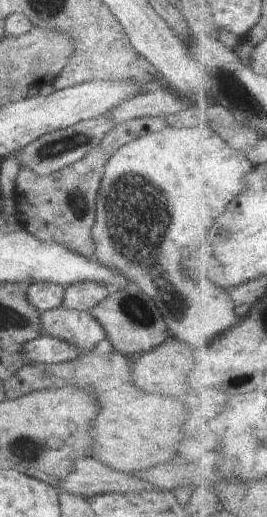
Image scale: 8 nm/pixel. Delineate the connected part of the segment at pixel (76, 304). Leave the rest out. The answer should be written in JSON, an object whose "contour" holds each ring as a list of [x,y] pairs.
{"contour":[[[81,281],[66,286],[62,306],[68,309],[91,311],[109,293],[106,286],[93,281]]]}

